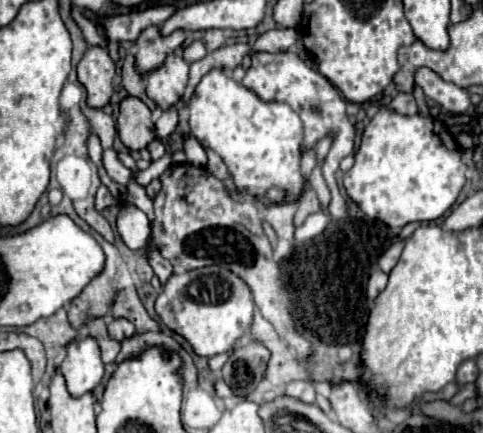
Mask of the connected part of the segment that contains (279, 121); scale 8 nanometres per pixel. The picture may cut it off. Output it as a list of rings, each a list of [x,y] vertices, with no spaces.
[[[222,70],[208,72],[190,98],[190,132],[202,146],[210,146],[228,166],[238,190],[264,196],[272,186],[288,192],[286,202],[300,196],[304,178],[300,174],[300,146],[304,138],[300,116],[280,102],[262,102],[252,90],[234,82]]]

